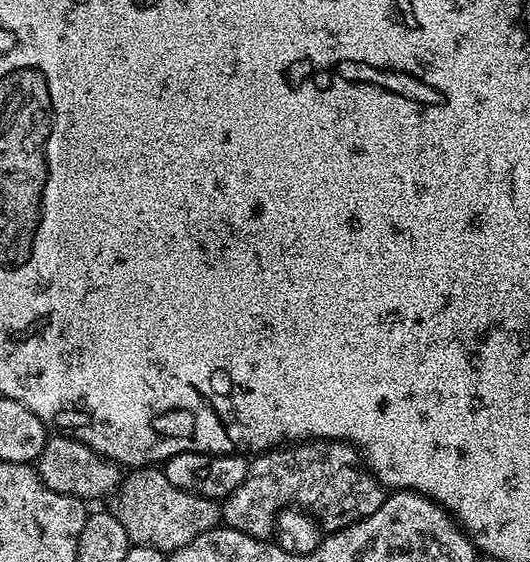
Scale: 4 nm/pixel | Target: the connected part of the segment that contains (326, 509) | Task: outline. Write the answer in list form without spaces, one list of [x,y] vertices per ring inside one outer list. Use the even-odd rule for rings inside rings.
[[[305,438],[288,446],[274,446],[254,455],[249,460],[247,478],[243,478],[243,486],[236,488],[221,504],[221,518],[226,528],[234,528],[257,540],[269,540],[274,535],[275,521],[282,509],[298,504],[312,513],[317,524],[326,533],[331,533],[375,514],[375,510],[383,506],[386,495],[385,485],[370,471],[362,453],[348,440]]]

